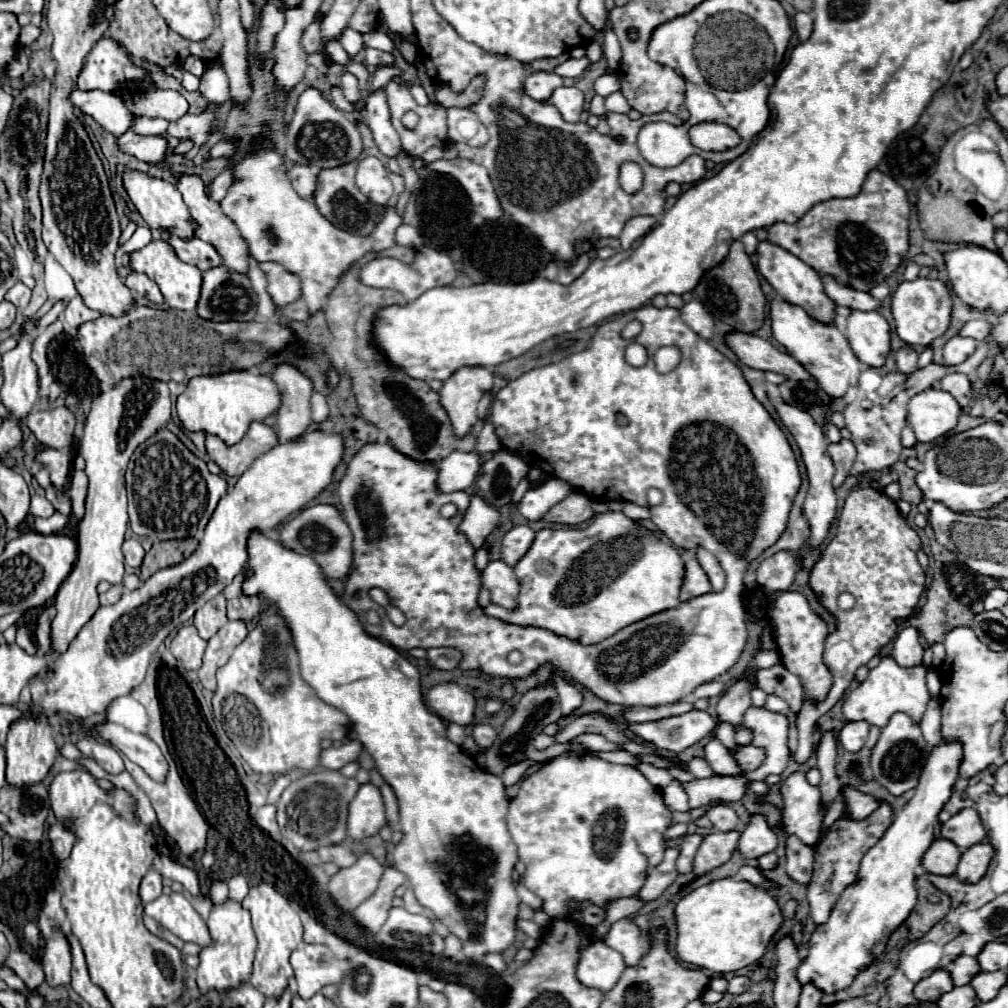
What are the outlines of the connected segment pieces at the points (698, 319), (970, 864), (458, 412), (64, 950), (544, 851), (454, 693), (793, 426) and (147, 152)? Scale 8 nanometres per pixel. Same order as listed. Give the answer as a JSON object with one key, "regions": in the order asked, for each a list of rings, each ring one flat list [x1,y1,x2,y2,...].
{"regions":[[[690,300,688,304,684,304,680,308,682,320,702,338,712,338,714,334,714,320,708,314,708,310,698,302,698,300]],[[982,842,974,844,972,848,964,850,954,876,964,882,972,882,972,884,978,882,986,874,992,856,994,856,994,848,990,844,982,844]],[[460,368,440,390,440,404,450,416,454,436,464,438,478,422,478,402,492,390,494,374,488,368]],[[58,930,52,940,48,940,42,956,42,966,44,966,48,986,58,988,58,986,70,984,72,960,70,960,70,948,62,930]],[[572,746,570,748,570,756,558,756,554,760,548,762,548,766,540,768,538,772,526,776,520,784,520,790,518,794,510,800,510,806,508,806,508,830,510,830,510,836,514,840,514,844,518,846,518,856,520,860,526,864,526,870,524,870,524,886,528,890,532,890,534,894,538,894,544,904,542,904,542,910,550,916,550,918,566,918,570,914,568,910,568,902,590,902,598,908,608,908,610,902,614,900,620,900,620,898,630,898,630,896,636,896,640,892,640,888,644,886,644,880,646,880,646,874,652,866,660,864,662,856,664,856,664,850,666,850,666,842,664,842,664,832,668,830,670,822,672,822,672,812,668,810,668,806,664,804,664,798,660,794,660,790,656,786,652,786,634,766,616,766,616,764,608,764,604,760,598,760,598,758,576,758,576,754,580,752,580,746]],[[448,682,434,686,426,694,426,706,448,724,468,726,474,720,476,698,472,692,460,688,454,682]],[[774,402,774,406,776,406,776,412,778,412,784,428,796,440,800,454,802,454,802,462,804,462,806,472,808,472,810,486,808,486,808,494,804,500,804,514,806,514,808,524,810,524,810,542,816,546,828,536,828,528,836,516,836,504,838,504,834,488,832,488,834,464,832,464,832,458,828,456,828,440,824,436,824,430,820,428,820,424,816,424,806,410,800,410,788,402]],[[136,116,132,120,132,128,128,128,128,132,124,132,124,136,118,136,116,138,116,146,142,160,142,162,148,162,148,164,158,164,158,162,164,162,166,160,166,154,170,152,170,146,168,146,168,140,164,136,142,136,142,134,136,134,134,132,134,122,136,122]]]}

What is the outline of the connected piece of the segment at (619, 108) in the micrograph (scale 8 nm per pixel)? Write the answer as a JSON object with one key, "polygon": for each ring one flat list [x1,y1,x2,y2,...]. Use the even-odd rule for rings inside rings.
{"polygon":[[614,92,606,98,606,110,608,112,620,112,620,114,628,114,632,108,628,104,628,100,624,100,622,92]]}

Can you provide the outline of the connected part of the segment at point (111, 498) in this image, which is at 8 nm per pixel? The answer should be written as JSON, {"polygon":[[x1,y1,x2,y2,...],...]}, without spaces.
{"polygon":[[142,376,122,380,116,388,102,392,94,398,86,418,84,438,80,452,86,460,86,474,90,478,85,512,78,522,78,560,56,594,56,618,52,620,52,644,58,652,64,652,70,640,76,638,80,628,96,612,96,584,101,581,118,584,124,578,122,542,128,528,126,514,126,488,124,472,126,464,138,444,148,440,158,428,166,426,170,418,170,392,166,382,148,380]]}

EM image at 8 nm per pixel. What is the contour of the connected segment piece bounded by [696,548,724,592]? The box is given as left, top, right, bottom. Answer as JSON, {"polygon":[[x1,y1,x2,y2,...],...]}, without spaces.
{"polygon":[[698,548,696,556,698,556,698,562,704,568,704,572,706,572,706,576,710,580,710,584,712,584,712,590,720,592,724,588,724,570,720,568,718,560,704,548]]}

